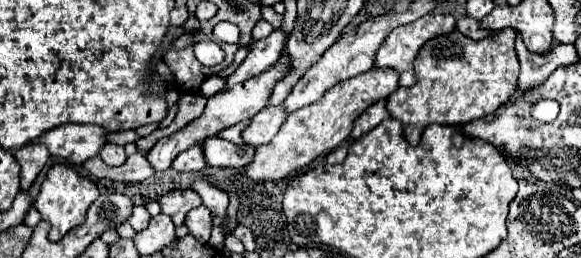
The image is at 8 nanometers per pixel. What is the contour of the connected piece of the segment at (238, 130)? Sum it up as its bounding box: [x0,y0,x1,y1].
[219,121,249,145]

